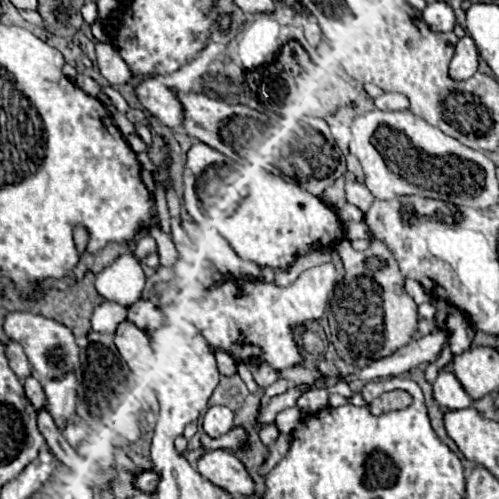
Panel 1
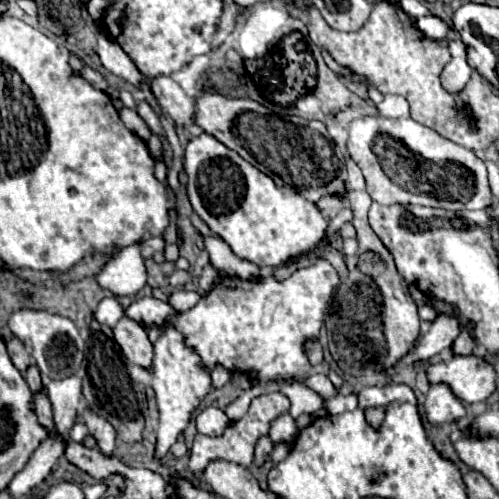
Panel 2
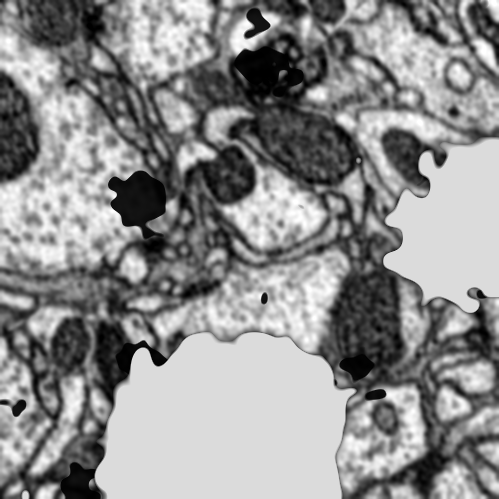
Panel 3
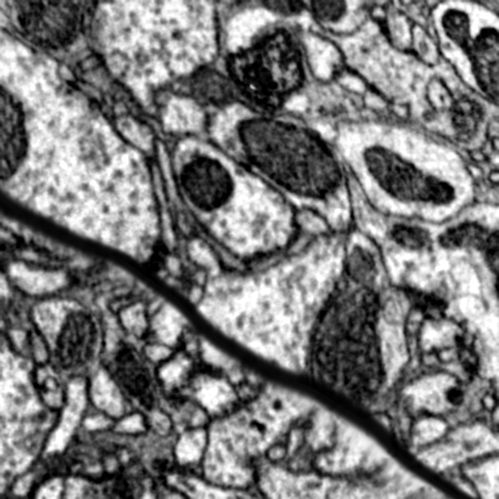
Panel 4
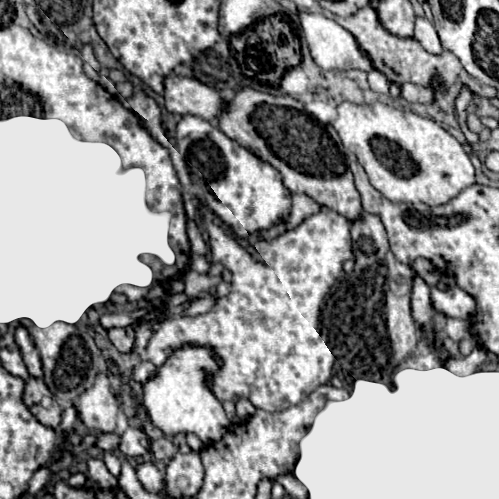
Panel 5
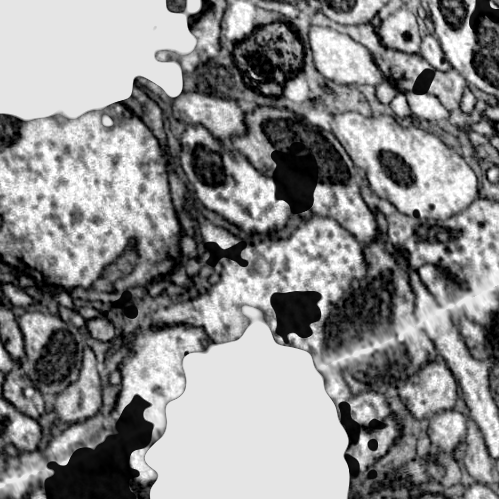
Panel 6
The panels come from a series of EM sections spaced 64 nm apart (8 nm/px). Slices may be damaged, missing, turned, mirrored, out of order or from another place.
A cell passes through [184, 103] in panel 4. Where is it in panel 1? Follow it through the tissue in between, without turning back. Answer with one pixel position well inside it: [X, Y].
[159, 101]

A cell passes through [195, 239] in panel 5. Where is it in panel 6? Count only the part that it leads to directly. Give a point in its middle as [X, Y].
[188, 245]

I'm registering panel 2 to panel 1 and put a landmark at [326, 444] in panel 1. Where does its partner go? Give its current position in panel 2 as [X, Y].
[323, 449]

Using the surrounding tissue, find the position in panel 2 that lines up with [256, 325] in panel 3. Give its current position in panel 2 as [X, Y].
[247, 333]

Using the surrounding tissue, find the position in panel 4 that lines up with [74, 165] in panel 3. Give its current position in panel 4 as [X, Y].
[67, 172]

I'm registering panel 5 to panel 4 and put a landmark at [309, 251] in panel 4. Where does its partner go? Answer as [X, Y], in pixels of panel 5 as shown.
[311, 234]

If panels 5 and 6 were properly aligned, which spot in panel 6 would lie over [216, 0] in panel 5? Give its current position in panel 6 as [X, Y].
[220, 12]

